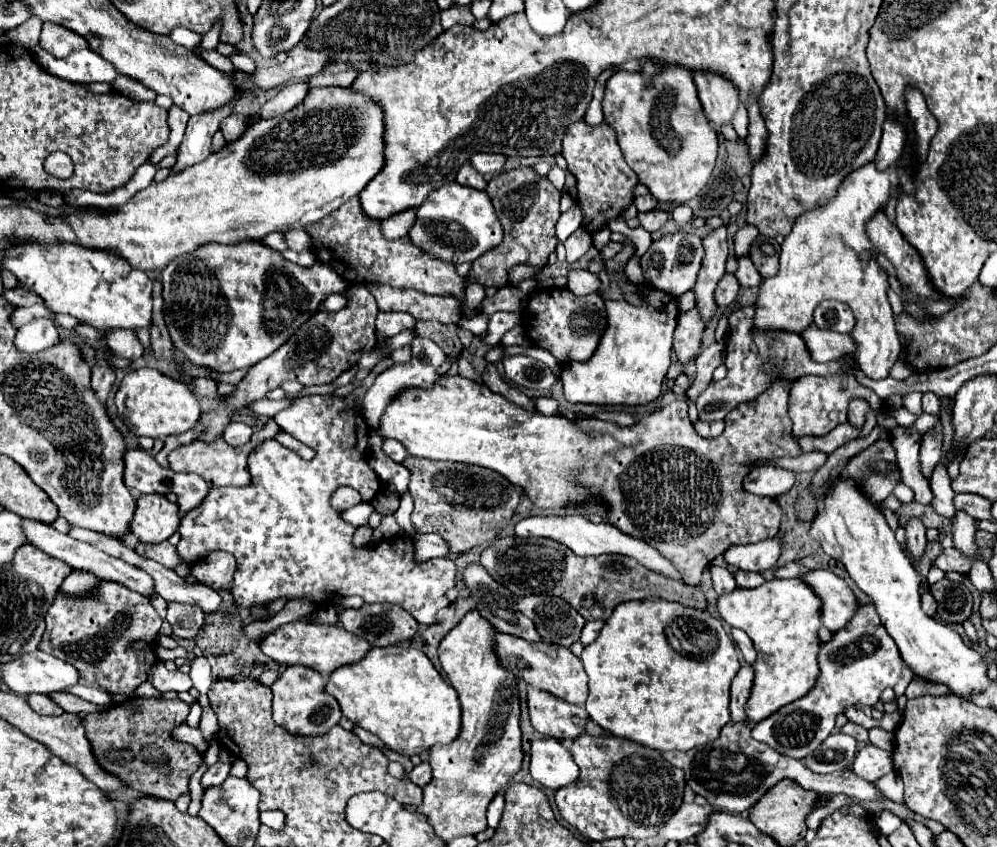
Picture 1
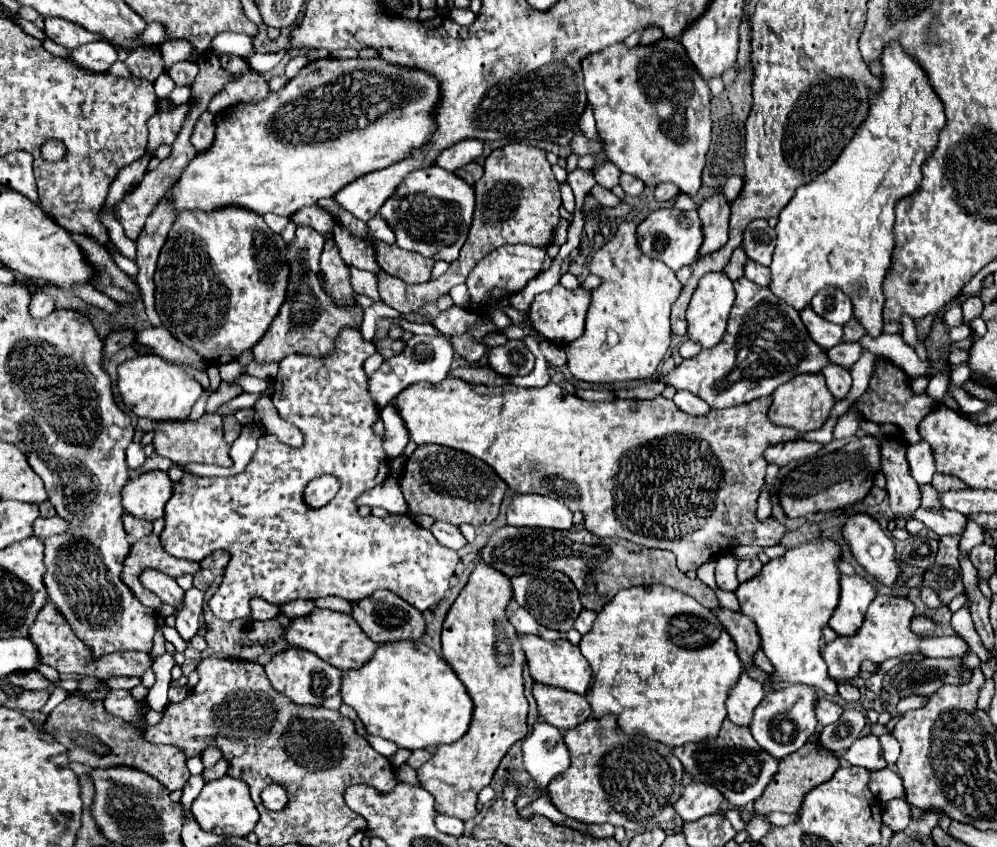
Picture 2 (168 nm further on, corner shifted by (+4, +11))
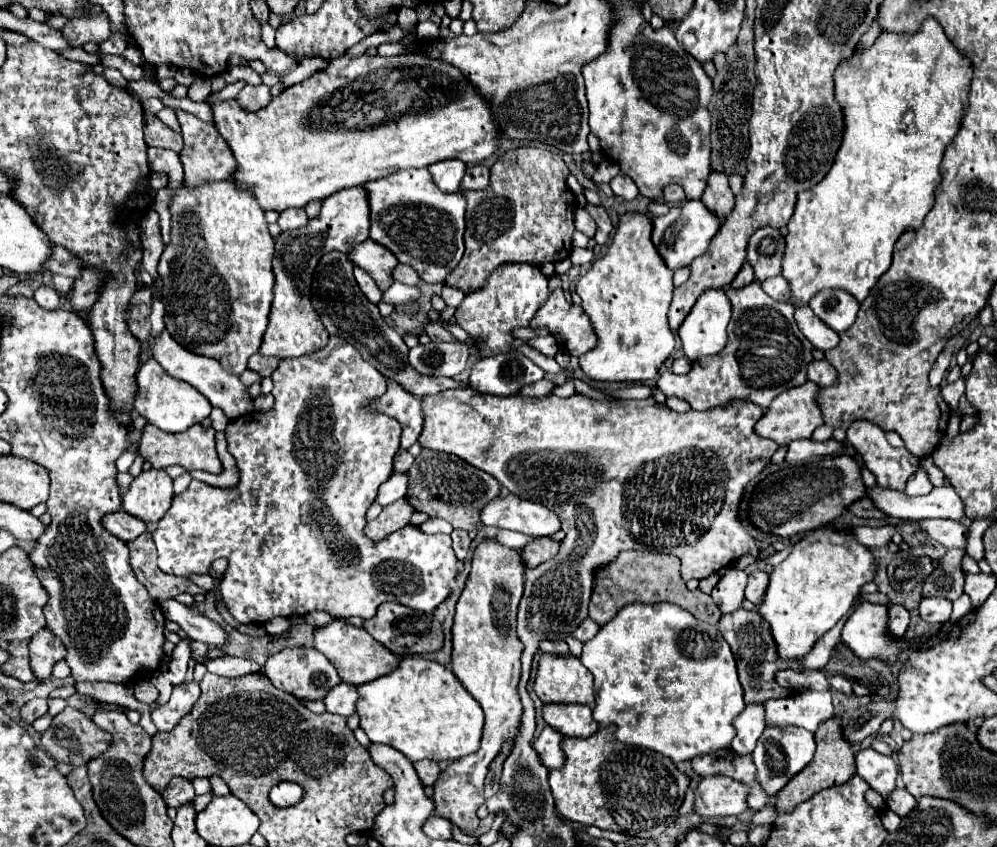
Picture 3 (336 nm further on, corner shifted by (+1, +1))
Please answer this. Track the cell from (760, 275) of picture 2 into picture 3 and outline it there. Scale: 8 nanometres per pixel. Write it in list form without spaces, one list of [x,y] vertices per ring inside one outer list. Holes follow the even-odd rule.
[[[784,276],[768,278],[768,282],[762,282],[762,288],[768,296],[772,296],[778,302],[790,302],[790,284],[784,280]]]

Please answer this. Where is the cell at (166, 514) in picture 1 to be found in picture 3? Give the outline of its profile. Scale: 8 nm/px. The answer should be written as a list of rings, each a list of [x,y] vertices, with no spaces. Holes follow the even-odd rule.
[[[150,468],[134,478],[122,498],[122,508],[142,522],[158,522],[172,504],[172,478],[166,470]]]

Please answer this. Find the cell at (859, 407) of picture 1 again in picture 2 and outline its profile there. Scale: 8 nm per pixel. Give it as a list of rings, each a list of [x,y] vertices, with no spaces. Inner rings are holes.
[[[831,364],[829,368],[823,368],[823,376],[827,380],[827,388],[831,390],[831,394],[835,396],[835,400],[841,400],[849,394],[851,390],[851,374],[837,366],[837,364]]]

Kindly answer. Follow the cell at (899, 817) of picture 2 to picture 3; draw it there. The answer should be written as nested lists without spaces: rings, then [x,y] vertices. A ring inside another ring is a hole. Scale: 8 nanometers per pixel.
[[[894,788],[886,798],[886,806],[898,816],[904,816],[908,810],[912,810],[912,806],[916,806],[916,798],[906,788]]]

